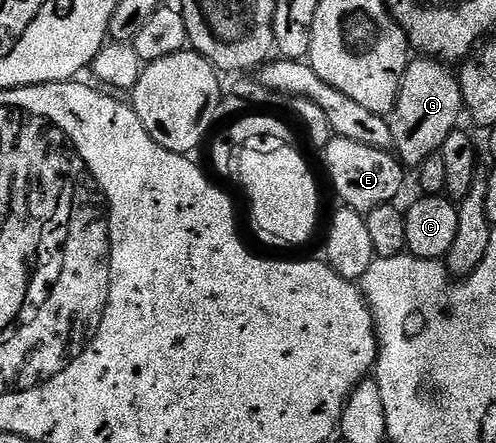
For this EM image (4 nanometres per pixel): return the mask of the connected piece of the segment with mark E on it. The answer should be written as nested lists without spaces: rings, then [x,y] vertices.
[[[334,136],[323,147],[325,170],[329,173],[329,182],[333,190],[342,199],[344,205],[353,210],[368,212],[376,206],[388,206],[401,190],[405,182],[406,167],[396,153],[379,148],[370,148],[368,144],[358,144],[356,140],[347,140]]]

